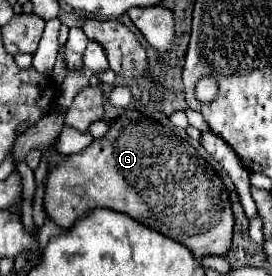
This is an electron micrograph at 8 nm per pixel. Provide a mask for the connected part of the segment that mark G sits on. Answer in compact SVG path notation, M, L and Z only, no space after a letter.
M139 111L123 113L109 127L103 139L95 139L81 153L61 159L61 163L47 175L45 211L59 227L71 229L85 213L91 213L99 207L125 213L139 223L149 225L165 237L185 245L197 259L207 255L227 255L231 249L235 217L227 187L217 175L217 169L213 169L207 159L203 159L183 137L175 135L169 127L163 127L159 121L153 121Z

